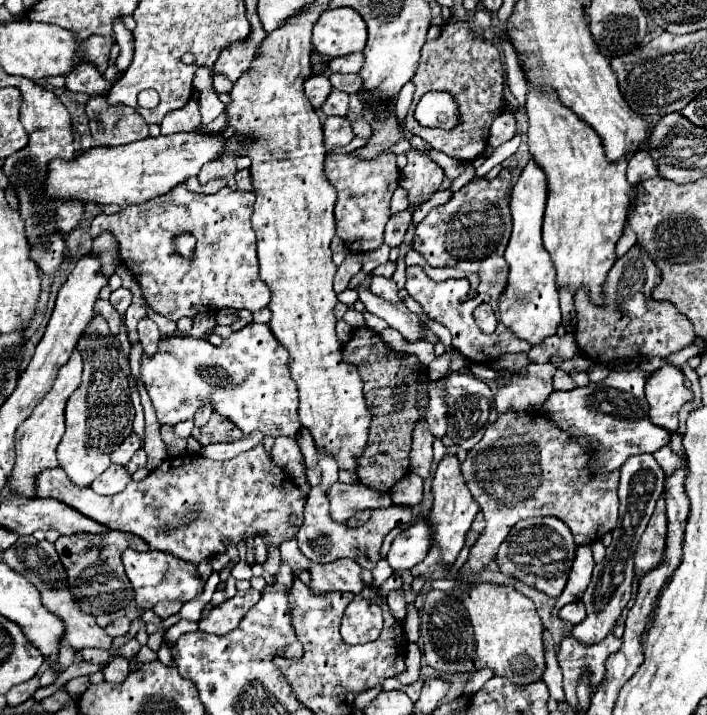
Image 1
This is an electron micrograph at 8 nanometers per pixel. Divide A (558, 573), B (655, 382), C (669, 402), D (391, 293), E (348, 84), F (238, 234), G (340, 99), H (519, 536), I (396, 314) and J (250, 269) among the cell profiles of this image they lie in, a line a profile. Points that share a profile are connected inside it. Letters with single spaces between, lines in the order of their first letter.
A H
B C
D
E
F J
G
I

